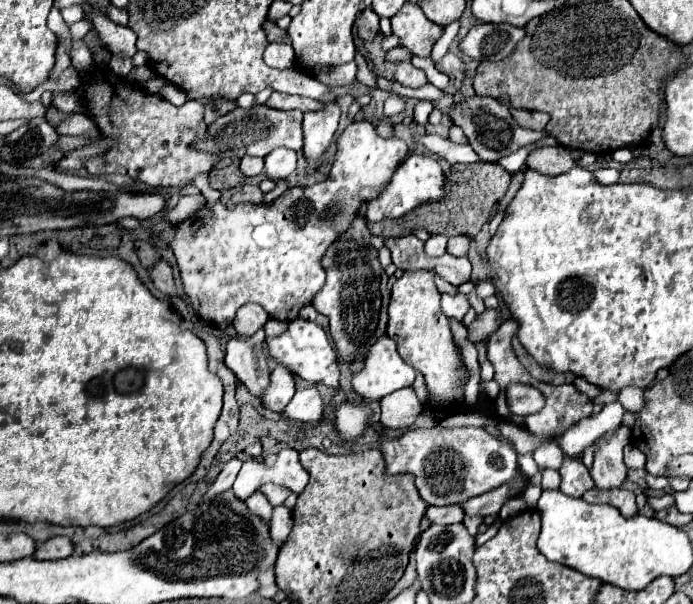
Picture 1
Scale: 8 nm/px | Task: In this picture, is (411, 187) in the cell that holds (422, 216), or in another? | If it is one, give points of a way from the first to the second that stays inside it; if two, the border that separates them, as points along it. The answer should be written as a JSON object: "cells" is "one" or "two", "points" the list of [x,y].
{"cells":"two","points":[[366,221],[377,222],[382,221],[384,218],[396,219],[403,215],[408,215],[423,203],[442,199],[446,193],[444,188],[446,177]]}

